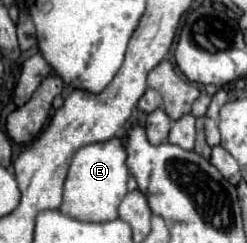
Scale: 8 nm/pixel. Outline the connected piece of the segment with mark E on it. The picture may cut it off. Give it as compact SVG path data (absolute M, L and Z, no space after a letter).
M114 137L104 143L92 143L80 147L72 157L68 177L64 183L64 201L60 211L78 221L114 221L118 217L118 205L124 199L128 183L126 149L124 139Z

